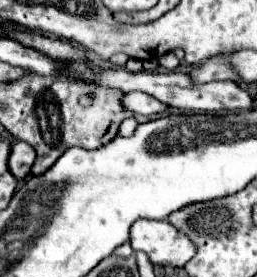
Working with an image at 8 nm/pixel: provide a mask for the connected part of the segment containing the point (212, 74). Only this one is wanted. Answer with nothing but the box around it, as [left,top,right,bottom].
[189,58,239,82]

